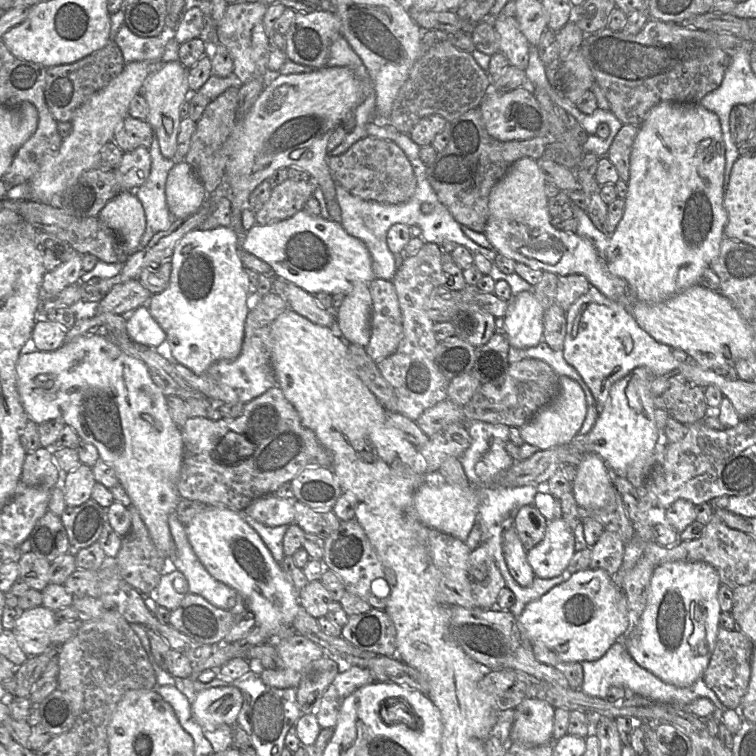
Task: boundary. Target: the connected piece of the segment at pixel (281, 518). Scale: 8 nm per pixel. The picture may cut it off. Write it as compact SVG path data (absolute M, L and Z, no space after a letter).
M274 494L254 500L243 515L248 515L263 525L277 527L295 523L294 499L278 498Z

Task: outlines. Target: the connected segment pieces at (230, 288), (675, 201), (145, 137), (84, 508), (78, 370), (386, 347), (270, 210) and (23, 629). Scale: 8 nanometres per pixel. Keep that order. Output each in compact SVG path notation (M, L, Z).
M231 227L191 230L176 244L171 264L172 271L167 288L152 295L146 305L166 334L172 362L200 375L217 361L237 358L241 352L245 322L251 308L249 279L239 256L237 233Z
M660 102L641 123L630 155L624 214L605 251L609 271L625 279L640 300L659 303L698 284L703 272L717 258L728 219L724 207L725 163L719 117L699 102Z
M130 115L119 123L114 133L114 141L124 153L139 147L149 148L154 138L154 131L148 121L133 118Z
M89 499L76 507L67 506L60 515L67 532L69 553L74 556L83 548L96 542L102 532L107 508Z
M103 335L78 337L65 342L54 351L33 351L19 355L16 364L17 388L28 419L40 425L61 420L78 434L82 442L94 445L99 458L114 469L119 483L127 492L132 505L138 509L156 548L169 557L174 542L169 528L169 516L182 499L177 490L177 479L183 457L181 428L172 420L166 396L155 384L146 364L122 351Z
M390 280L369 283L372 298L371 333L367 354L379 363L396 352L403 340L403 318L395 286Z
M285 180L273 186L270 198L255 211L256 224L266 225L292 217L303 210L306 201L313 195L315 182Z
M43 605L20 610L13 632L28 657L36 656L51 645L51 634L56 626L54 611Z

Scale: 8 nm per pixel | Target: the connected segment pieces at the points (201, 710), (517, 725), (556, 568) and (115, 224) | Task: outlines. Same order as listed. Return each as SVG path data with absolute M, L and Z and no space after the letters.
M218 686L196 694L191 702L193 718L204 728L206 725L236 722L243 705L243 694L235 686Z
M525 697L515 708L510 739L524 746L540 746L554 742L555 708L548 702Z
M560 517L548 521L542 541L527 551L535 575L548 579L561 575L576 552L572 529Z
M120 191L107 202L99 217L115 233L128 255L140 249L146 217L143 205L134 192Z

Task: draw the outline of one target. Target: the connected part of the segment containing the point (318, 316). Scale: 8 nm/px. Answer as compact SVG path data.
M292 283L283 285L283 299L288 308L314 324L331 327L336 323L335 310L328 311L319 306L313 294L309 294Z

